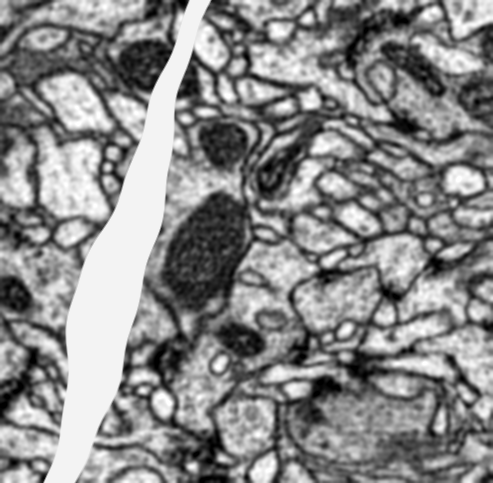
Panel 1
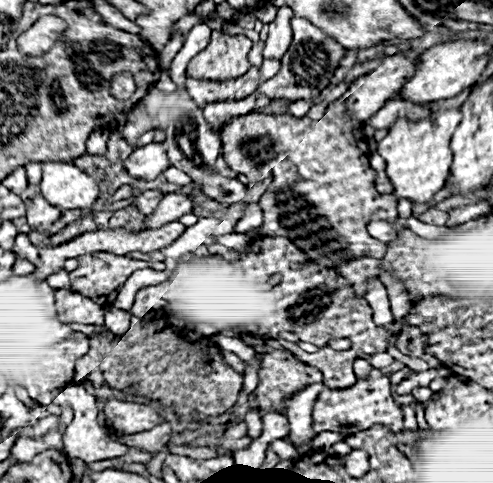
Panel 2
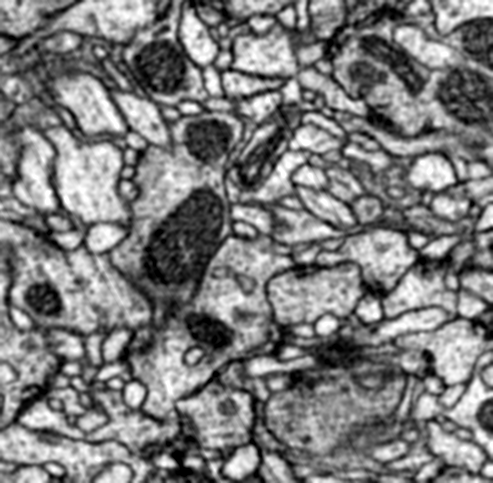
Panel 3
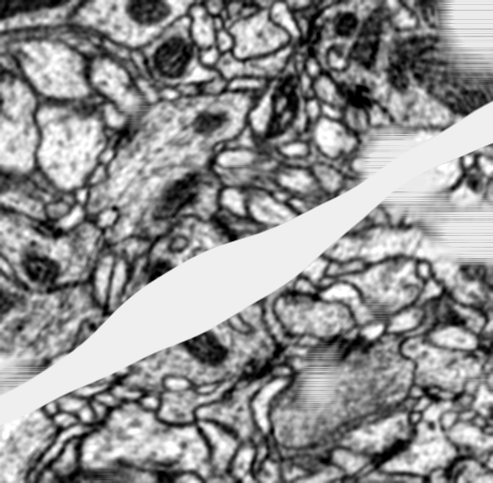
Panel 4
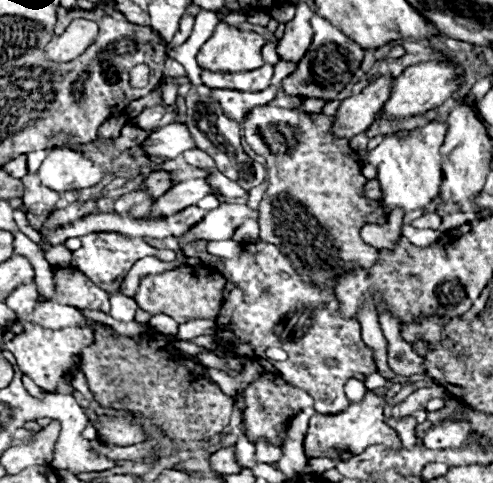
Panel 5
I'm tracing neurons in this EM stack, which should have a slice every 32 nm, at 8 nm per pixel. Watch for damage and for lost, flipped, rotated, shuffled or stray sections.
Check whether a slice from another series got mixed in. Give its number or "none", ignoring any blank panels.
none

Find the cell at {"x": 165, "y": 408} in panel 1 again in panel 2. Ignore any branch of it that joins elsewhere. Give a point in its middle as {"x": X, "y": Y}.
{"x": 362, "y": 367}

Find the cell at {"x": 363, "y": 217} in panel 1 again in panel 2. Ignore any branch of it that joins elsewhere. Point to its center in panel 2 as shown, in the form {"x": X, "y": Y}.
{"x": 170, "y": 209}

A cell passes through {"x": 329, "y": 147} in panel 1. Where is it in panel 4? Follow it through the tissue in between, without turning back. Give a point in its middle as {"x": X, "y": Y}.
{"x": 331, "y": 139}

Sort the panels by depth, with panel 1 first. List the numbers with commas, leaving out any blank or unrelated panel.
1, 3, 5, 2, 4

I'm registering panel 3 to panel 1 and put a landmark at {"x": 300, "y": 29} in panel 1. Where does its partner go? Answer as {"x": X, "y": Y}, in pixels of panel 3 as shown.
{"x": 280, "y": 24}

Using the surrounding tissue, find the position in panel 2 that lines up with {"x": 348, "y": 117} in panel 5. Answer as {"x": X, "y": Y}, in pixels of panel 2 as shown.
{"x": 355, "y": 100}

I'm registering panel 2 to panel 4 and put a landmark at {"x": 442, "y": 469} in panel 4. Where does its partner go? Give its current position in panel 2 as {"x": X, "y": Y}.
{"x": 73, "y": 458}

